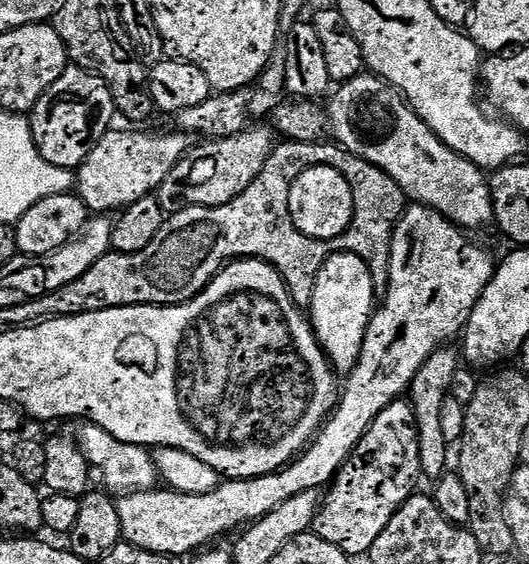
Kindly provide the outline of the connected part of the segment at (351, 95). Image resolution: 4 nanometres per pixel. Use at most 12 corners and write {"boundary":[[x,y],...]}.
{"boundary":[[371,73],[339,84],[338,143],[457,226],[490,179]]}

